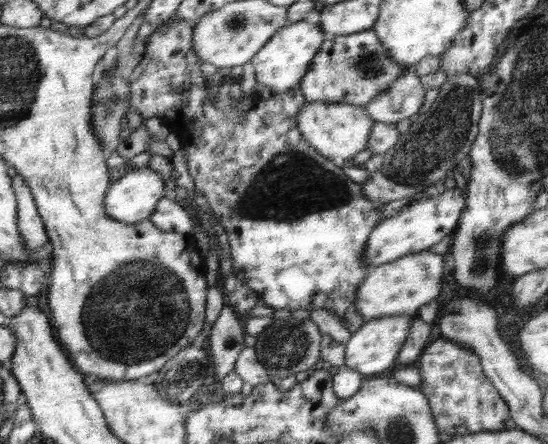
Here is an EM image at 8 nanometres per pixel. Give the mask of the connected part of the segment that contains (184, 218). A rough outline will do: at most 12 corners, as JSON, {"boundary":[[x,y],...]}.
{"boundary":[[176,201],[157,202],[149,216],[163,232],[192,235],[199,223]]}

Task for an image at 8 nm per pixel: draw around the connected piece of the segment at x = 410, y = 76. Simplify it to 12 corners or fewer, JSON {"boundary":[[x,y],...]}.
{"boundary":[[411,71],[364,108],[397,124],[418,113],[426,91]]}

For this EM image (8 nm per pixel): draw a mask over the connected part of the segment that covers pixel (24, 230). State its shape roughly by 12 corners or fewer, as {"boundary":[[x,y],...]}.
{"boundary":[[12,177],[23,245],[37,252],[49,242],[24,177]]}

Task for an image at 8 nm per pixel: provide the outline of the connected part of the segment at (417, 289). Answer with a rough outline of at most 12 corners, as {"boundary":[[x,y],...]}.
{"boundary":[[427,249],[371,268],[364,322],[417,314],[438,298],[448,254]]}

